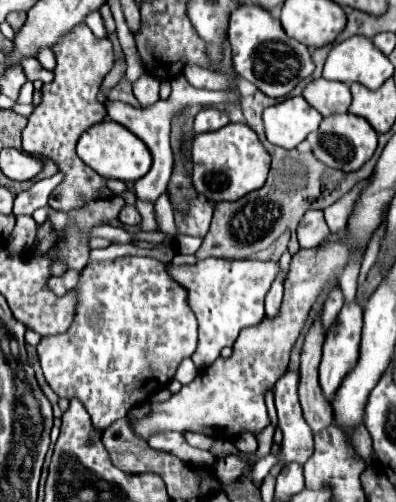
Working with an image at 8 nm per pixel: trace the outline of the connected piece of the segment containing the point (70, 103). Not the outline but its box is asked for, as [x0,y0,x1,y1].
[22,24,114,212]

